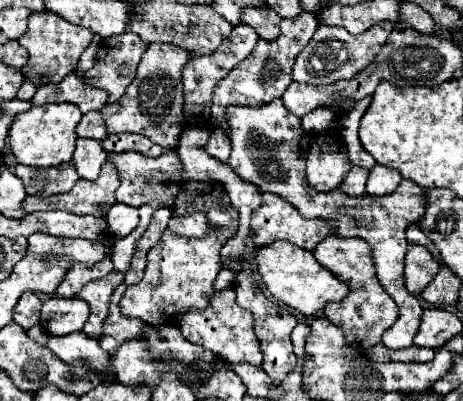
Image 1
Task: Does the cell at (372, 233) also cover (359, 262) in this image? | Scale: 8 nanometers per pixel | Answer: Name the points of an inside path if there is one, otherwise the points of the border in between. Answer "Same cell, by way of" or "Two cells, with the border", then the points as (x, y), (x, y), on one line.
Two cells, with the border (331, 234), (336, 238), (359, 238), (362, 239), (362, 242), (369, 244), (370, 258), (373, 258), (377, 279), (385, 293)

